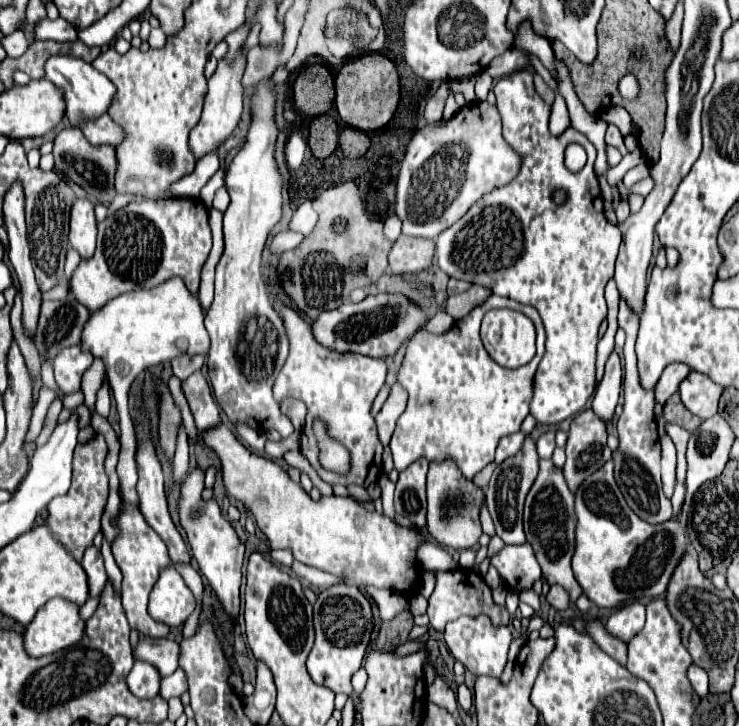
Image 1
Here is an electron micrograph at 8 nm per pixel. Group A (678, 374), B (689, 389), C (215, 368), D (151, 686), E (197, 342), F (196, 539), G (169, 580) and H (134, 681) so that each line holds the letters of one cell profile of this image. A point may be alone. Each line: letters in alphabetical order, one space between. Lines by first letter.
A
B
C
D H
E
F
G

